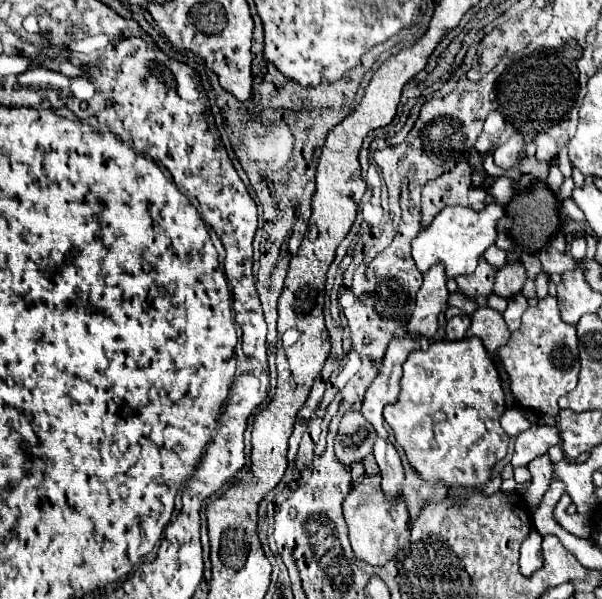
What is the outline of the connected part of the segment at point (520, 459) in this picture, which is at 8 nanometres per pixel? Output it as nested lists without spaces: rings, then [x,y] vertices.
[[[533,424],[529,430],[521,432],[515,440],[515,452],[511,458],[513,466],[527,466],[537,456],[543,456],[551,446],[559,444],[559,428],[557,426],[541,426]]]

